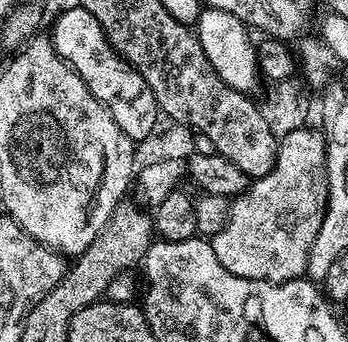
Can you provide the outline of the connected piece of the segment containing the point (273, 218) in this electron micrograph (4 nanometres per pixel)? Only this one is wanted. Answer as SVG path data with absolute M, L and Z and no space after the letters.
M304 127L291 131L280 138L273 170L266 177L256 178L250 184L253 186L242 197L232 198L227 227L223 227L223 231L219 231L211 239L215 259L219 259L219 263L223 263L227 271L231 271L231 275L239 275L243 279L270 281L276 285L305 277L309 248L311 243L315 243L315 235L319 235L319 227L329 204L329 178L325 171L327 137L322 130L320 133L317 129L309 129Z

